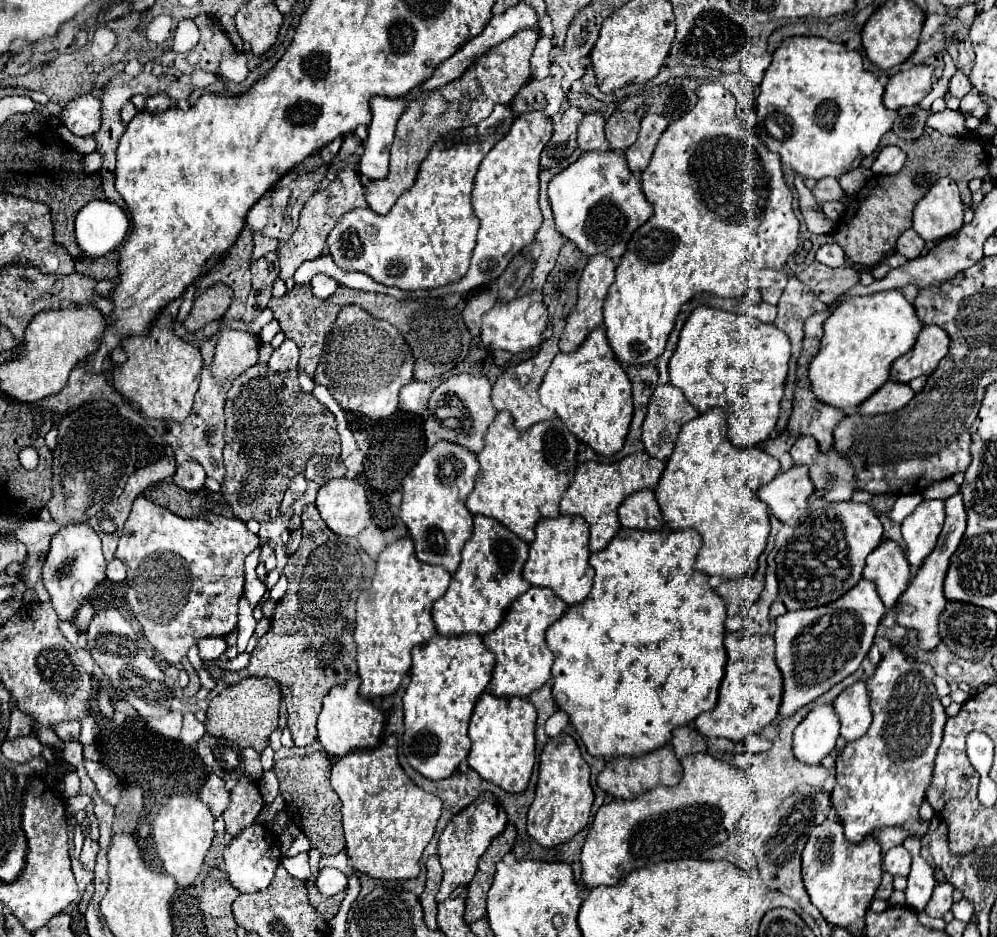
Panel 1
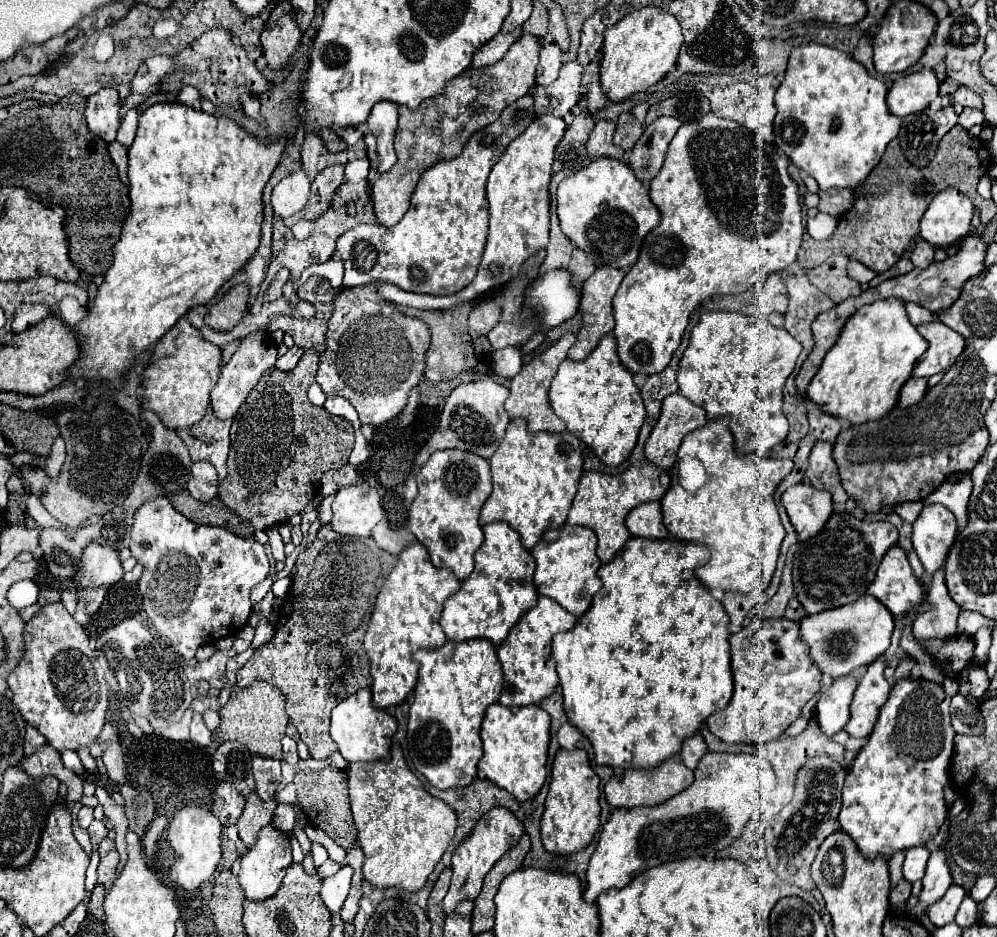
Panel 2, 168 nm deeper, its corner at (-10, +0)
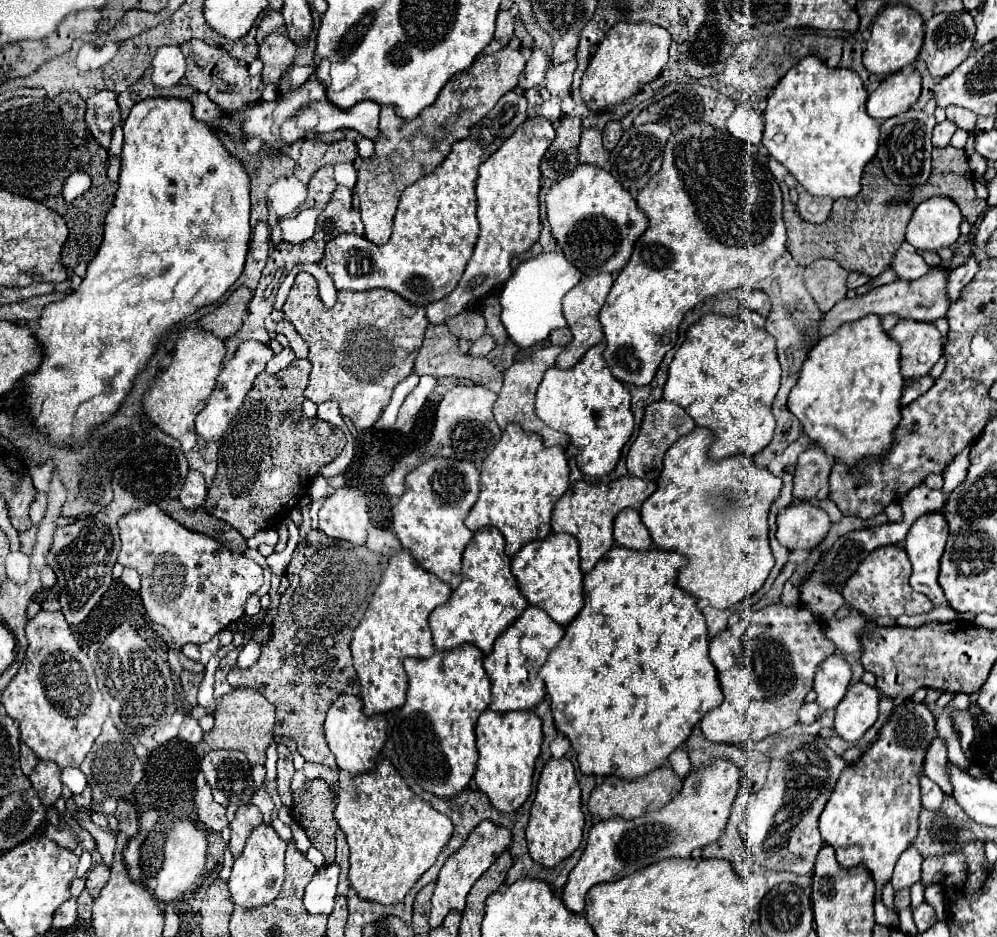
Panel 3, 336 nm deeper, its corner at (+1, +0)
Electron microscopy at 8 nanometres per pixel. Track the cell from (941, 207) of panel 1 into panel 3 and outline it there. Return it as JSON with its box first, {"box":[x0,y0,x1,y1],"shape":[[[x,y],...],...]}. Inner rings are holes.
{"box":[905,196,961,252],"shape":[[[933,196],[915,208],[905,240],[913,248],[937,252],[957,242],[961,222],[961,210],[953,200],[945,196]]]}

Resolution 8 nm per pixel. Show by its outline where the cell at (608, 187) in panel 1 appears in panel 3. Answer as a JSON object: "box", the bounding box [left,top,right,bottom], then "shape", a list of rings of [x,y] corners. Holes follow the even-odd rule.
{"box":[545,164,647,276],"shape":[[[579,164],[569,178],[557,182],[545,196],[553,238],[565,258],[585,276],[601,272],[617,274],[629,262],[635,240],[647,230],[647,218],[631,194],[603,168]]]}

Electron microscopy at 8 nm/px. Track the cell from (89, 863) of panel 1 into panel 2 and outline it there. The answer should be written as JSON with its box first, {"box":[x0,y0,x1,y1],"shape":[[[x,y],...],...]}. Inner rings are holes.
{"box":[98,850,118,886],"shape":[[[110,850],[108,854],[104,854],[100,858],[100,864],[98,864],[98,884],[102,886],[110,886],[116,878],[116,864],[118,864],[118,852],[116,850]]]}

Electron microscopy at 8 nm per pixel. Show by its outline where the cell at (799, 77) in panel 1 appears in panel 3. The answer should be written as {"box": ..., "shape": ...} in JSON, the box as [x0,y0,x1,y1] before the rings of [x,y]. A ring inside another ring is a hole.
{"box":[763,56,879,200],"shape":[[[807,56],[781,78],[773,94],[767,98],[763,146],[777,162],[781,162],[793,174],[793,178],[809,194],[825,196],[831,200],[853,198],[861,192],[863,168],[875,156],[879,140],[879,120],[867,114],[865,102],[867,90],[863,88],[861,78],[853,70],[827,68],[823,60]]]}

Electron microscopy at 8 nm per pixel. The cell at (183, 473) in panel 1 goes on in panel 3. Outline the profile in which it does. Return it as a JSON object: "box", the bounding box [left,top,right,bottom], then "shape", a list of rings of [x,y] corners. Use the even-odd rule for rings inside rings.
{"box":[179,470,207,508],"shape":[[[189,470],[189,476],[187,476],[185,486],[181,490],[181,496],[179,496],[181,504],[185,508],[199,508],[199,506],[203,506],[205,496],[207,496],[205,478],[197,470]]]}

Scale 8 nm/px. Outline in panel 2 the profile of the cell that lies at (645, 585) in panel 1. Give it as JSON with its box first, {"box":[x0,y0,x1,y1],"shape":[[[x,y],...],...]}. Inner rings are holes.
{"box":[552,536,732,768],"shape":[[[632,536],[624,548],[616,554],[612,562],[606,562],[600,566],[598,576],[602,578],[602,588],[592,600],[592,606],[586,614],[582,614],[576,622],[576,626],[568,632],[558,632],[552,642],[552,656],[556,660],[556,670],[560,676],[560,688],[564,694],[564,710],[568,714],[568,720],[592,742],[596,764],[604,766],[620,766],[620,768],[654,768],[662,760],[676,756],[680,752],[682,740],[686,736],[692,736],[702,722],[714,714],[716,710],[722,710],[728,706],[732,698],[732,670],[730,670],[730,642],[728,642],[728,614],[724,612],[724,606],[712,596],[712,592],[696,578],[696,568],[706,564],[710,558],[710,548],[696,542],[676,540],[676,538],[664,538],[664,540],[648,540]]]}

